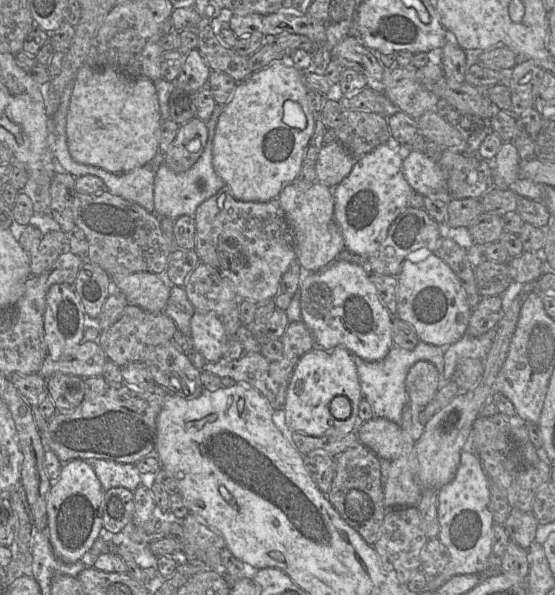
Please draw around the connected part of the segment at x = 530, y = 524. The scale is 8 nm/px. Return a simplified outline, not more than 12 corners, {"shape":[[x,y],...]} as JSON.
{"shape":[[511,509],[504,525],[511,541],[528,550],[539,523],[532,512]]}

